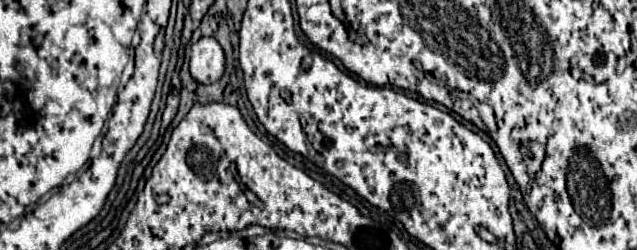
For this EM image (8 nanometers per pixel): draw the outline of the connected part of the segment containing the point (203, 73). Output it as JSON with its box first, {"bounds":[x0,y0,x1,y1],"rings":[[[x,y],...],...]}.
{"bounds":[191,37,225,83],"rings":[[[201,37],[191,45],[191,75],[197,83],[215,83],[221,79],[223,71],[225,53],[215,37]]]}

